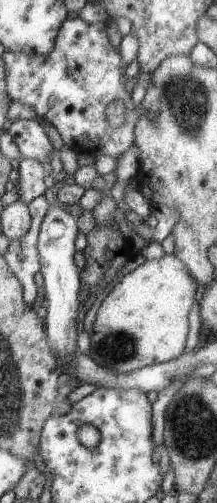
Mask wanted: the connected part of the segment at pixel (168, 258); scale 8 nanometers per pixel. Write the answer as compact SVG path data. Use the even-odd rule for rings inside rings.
M173 253L144 260L103 298L88 335L87 356L111 372L131 372L179 356L184 352L188 313L199 293L188 268Z

